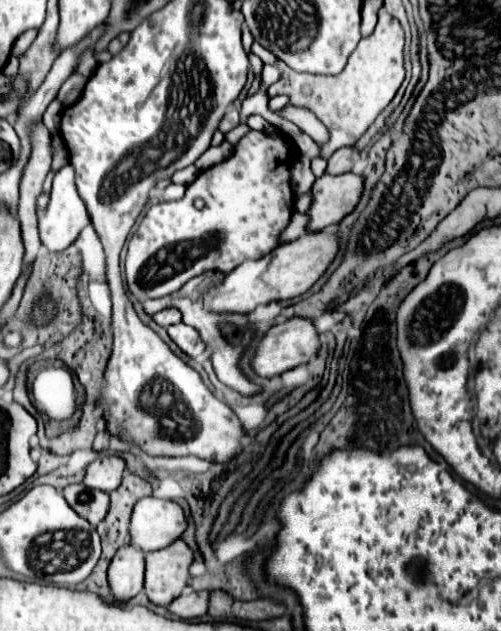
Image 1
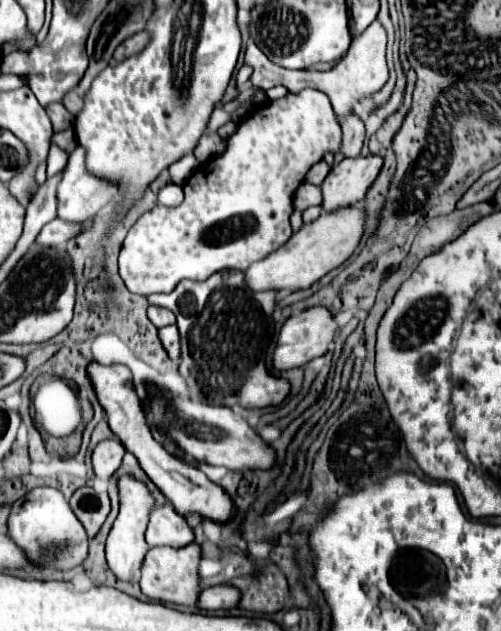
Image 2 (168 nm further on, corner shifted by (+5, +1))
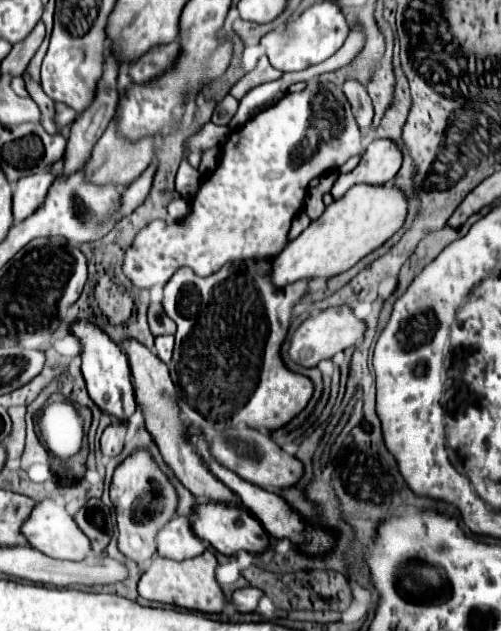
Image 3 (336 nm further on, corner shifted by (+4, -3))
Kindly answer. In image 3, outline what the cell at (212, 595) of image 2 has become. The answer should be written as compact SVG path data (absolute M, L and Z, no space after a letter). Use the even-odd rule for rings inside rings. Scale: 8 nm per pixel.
M247 587L247 589L237 589L231 595L231 603L237 607L239 613L251 613L257 607L257 601L261 599L263 591L257 587Z

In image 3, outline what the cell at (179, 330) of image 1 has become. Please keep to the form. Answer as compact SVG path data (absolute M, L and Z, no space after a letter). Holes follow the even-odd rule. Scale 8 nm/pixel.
M161 335L161 337L155 337L155 349L157 349L157 357L159 357L163 363L169 363L169 361L171 361L171 353L173 353L173 341L175 341L175 337L173 337L173 335Z

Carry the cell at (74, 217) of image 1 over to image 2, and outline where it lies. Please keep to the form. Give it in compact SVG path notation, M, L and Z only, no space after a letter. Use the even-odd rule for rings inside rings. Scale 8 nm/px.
M76 147L70 153L64 177L58 185L58 217L66 219L66 221L74 221L74 223L82 223L92 219L102 207L106 207L114 195L118 191L116 183L104 183L104 179L96 179L96 175L92 175L86 167L84 167L84 147Z

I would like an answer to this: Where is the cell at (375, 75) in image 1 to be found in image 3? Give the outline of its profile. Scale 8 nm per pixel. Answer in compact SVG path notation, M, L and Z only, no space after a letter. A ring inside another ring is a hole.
M263 55L263 57L259 59L257 67L255 67L253 71L245 73L245 75L231 87L231 95L237 97L237 99L241 99L249 89L253 89L253 87L257 87L257 85L261 85L261 83L267 83L267 81L275 81L275 79L279 79L281 75L283 75L283 73L277 71L277 69L273 69L271 63L267 61L267 57Z

